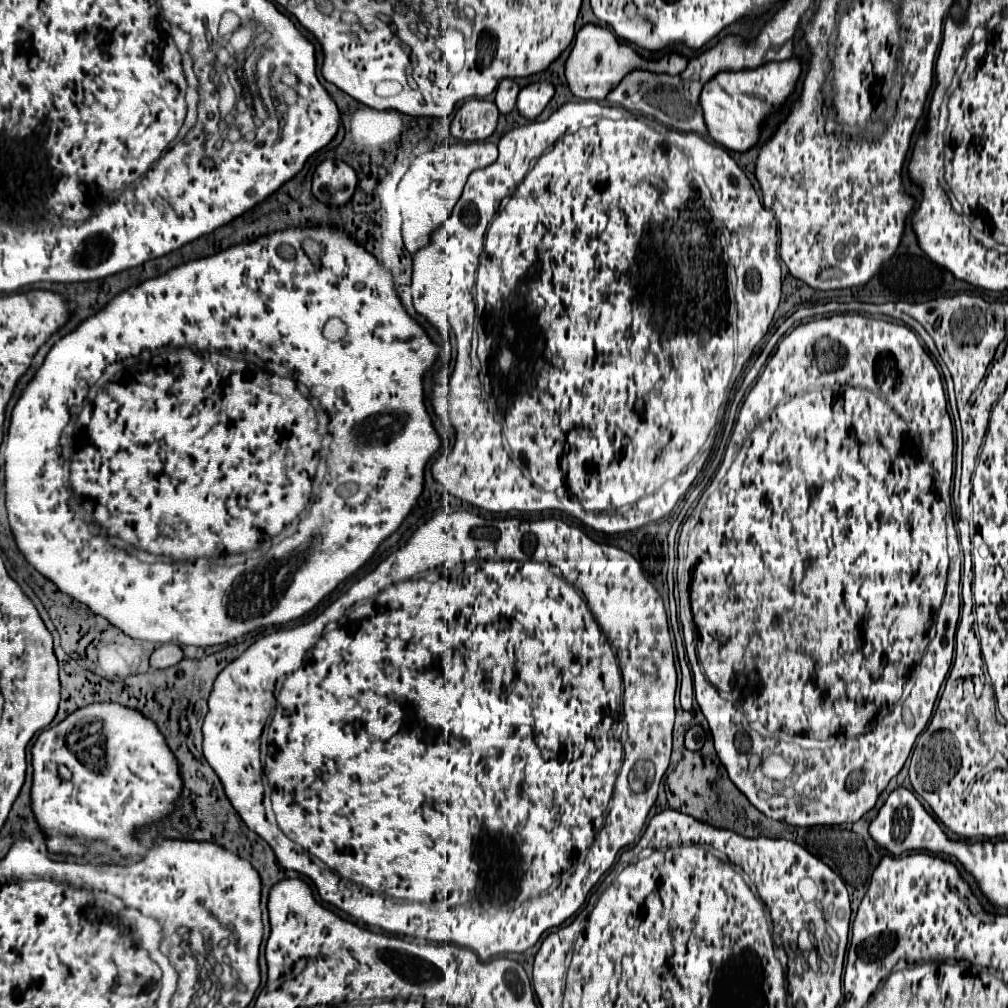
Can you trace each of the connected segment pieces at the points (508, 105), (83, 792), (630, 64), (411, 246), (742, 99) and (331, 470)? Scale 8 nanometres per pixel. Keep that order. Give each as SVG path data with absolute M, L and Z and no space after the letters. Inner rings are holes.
M502 80L496 90L496 106L502 114L510 114L516 106L520 86L514 80Z
M118 702L88 704L68 714L60 724L42 730L32 746L32 766L34 780L30 790L30 808L36 824L46 836L46 848L52 854L80 858L90 842L104 840L124 858L132 858L142 848L136 832L174 814L178 796L182 794L178 760L162 732L158 732L154 720L142 716L136 708L126 708ZM60 764L72 772L72 780L66 782L58 776Z
M586 24L576 34L574 50L570 52L570 58L566 60L566 80L568 80L568 86L574 96L578 96L582 100L602 102L620 84L622 76L626 76L626 72L634 72L634 68L652 70L658 74L668 72L670 76L676 76L676 74L682 74L682 70L686 70L686 64L688 64L688 60L678 54L670 54L660 60L646 60L646 58L638 56L628 44L620 44L618 38L608 28Z
M472 142L472 144L450 144L438 146L428 150L426 154L418 156L408 172L404 174L402 182L398 184L398 200L402 206L402 236L404 246L410 254L416 254L420 248L430 244L432 234L448 220L458 202L462 188L468 176L474 170L486 168L498 158L498 148L492 142Z
M798 58L784 62L768 62L756 70L744 72L722 72L714 76L702 90L704 118L710 136L728 150L748 152L760 140L760 128L768 116L780 112L788 98L796 90L796 82L802 72L802 62Z
M288 228L288 230L282 230L282 232L274 232L274 234L270 234L270 236L262 236L262 238L260 238L260 240L256 240L256 242L250 242L250 244L240 244L240 246L232 246L232 248L228 248L228 250L222 250L222 252L218 252L218 254L214 254L214 256L208 256L208 258L202 258L202 260L192 260L192 262L188 262L188 264L182 264L182 266L178 266L178 268L172 268L172 270L170 270L170 272L168 272L168 274L164 274L164 276L158 276L158 278L152 278L152 280L146 280L146 282L142 282L142 284L140 284L140 286L136 286L136 288L130 288L130 290L126 290L126 292L122 292L122 294L118 294L118 296L116 296L116 298L114 298L114 300L110 300L110 304L108 304L108 306L106 306L106 308L104 308L104 310L100 310L100 312L98 312L98 314L96 314L96 316L92 316L92 318L88 318L88 320L84 320L84 322L82 322L82 324L80 324L80 326L78 326L78 328L76 328L76 330L74 330L74 332L70 332L70 334L66 334L66 336L64 336L64 338L60 338L60 340L58 340L58 342L56 342L56 344L54 344L54 346L52 346L52 350L50 350L50 352L48 352L48 356L46 356L46 360L44 360L44 364L42 364L42 368L40 368L40 370L38 370L38 372L36 372L36 376L34 376L34 378L32 378L32 382L30 382L30 384L28 384L28 386L26 386L26 390L24 390L24 392L22 392L22 396L20 396L20 400L18 400L18 404L16 404L16 406L14 406L14 410L12 410L12 420L10 420L10 430L8 430L8 438L6 438L6 508L8 508L8 516L10 516L10 528L12 528L12 532L14 532L14 538L16 538L16 544L18 544L18 548L20 548L20 552L22 552L22 554L24 554L24 558L26 558L26 560L28 560L28 562L30 562L30 564L32 564L32 566L34 566L34 568L36 568L36 570L38 570L38 572L42 572L42 574L44 574L44 576L46 576L46 578L50 578L50 580L52 580L52 582L54 582L54 584L56 584L56 586L58 586L58 588L60 588L60 590L62 590L62 592L66 592L66 594L70 594L70 596L72 596L72 598L76 598L76 600L78 600L78 602L82 602L82 604L86 604L86 606L88 606L88 608L90 608L90 610L92 610L92 612L94 612L94 614L100 614L100 616L104 616L104 618L108 618L108 620L110 620L110 624L114 624L114 626L116 626L116 628L122 628L122 632L124 632L124 634L126 634L126 636L130 636L130 638L138 638L138 640L148 640L148 642L176 642L176 644L194 644L194 646L212 646L212 644L224 644L224 642L230 642L230 640L234 640L234 638L238 638L238 636L242 636L242 634L246 634L246 632L252 632L252 630L256 630L256 628L260 628L260 626L268 626L268 624L270 624L270 626L274 626L274 624L286 624L286 622L290 622L290 620L296 620L296 618L300 618L300 616L304 616L304 614L306 614L306 612L310 612L310 610L312 610L312 608L314 608L314 606L316 606L316 604L318 604L318 602L320 602L320 600L322 600L322 598L324 598L324 596L326 596L326 594L330 594L330 592L332 592L332 590L334 590L334 588L336 588L336 586L338 586L338 584L340 584L340 582L342 582L342 580L346 580L346 578L348 578L348 576L350 576L350 574L354 574L354 572L356 572L356 570L358 570L358 568L360 568L360 566L362 566L362 564L364 564L364 562L366 562L366 560L370 560L370 558L372 558L372 554L374 554L374 552L376 552L376 548L378 548L378 544L380 544L380 542L382 542L382 540L384 540L384 538L388 538L388 536L390 536L390 534L392 534L392 532L394 532L394 530L398 530L398 526L400 526L400 524L402 524L402 520L404 520L404 518L406 518L406 516L408 516L408 514L410 514L410 510L412 510L412 506L414 506L414 504L416 504L416 500L418 500L418 496L420 496L420 492L422 492L422 486L424 486L424 468L426 468L426 462L428 462L428 460L430 460L430 458L432 458L432 456L434 456L434 454L436 454L436 452L438 452L438 450L440 450L440 446L442 446L442 438L440 438L440 436L438 436L438 432L436 432L436 428L434 428L434 426L432 426L432 420L430 420L430 416L428 416L428 410L426 410L426 406L424 406L424 374L426 374L426 370L428 370L428 368L431 368L431 369L433 369L433 368L434 368L434 367L435 367L435 368L437 368L437 367L438 367L438 368L439 368L439 367L440 367L440 366L441 366L441 365L442 365L442 364L443 364L443 363L446 363L446 365L448 365L448 364L449 364L449 363L450 363L450 361L451 361L451 353L452 353L452 347L451 347L451 350L444 350L444 351L442 351L442 348L440 348L440 346L438 346L438 344L434 344L434 342L432 342L432 340L430 340L430 338L428 338L428 336L426 336L426 332L424 332L424 330L422 330L422 328L420 328L420 326L418 326L418 324L416 324L416 322L414 322L414 320L412 320L412 318L410 318L410 316L408 316L408 312L406 312L406 310L404 310L404 308L402 308L402 304L400 304L400 300L398 300L398 294L396 294L396 286L394 286L394 280L392 280L392 274L390 274L390 272L388 272L388 270L386 270L386 268L384 268L384 266L382 266L382 264L380 264L380 262L378 262L378 260L376 260L376 258L374 258L374 256L372 256L372 254L370 254L370 252L366 252L366 250L364 250L364 248L362 248L362 246L358 246L358 244L356 244L356 242L354 242L354 240L352 240L352 238L350 238L350 236L348 236L348 234L344 234L344 232L342 232L342 230L338 230L338 228L306 228L306 230L300 230L300 228ZM304 240L314 240L314 242L318 242L318 244L320 244L320 254L322 254L322 256L320 256L320 262L318 262L318 268L316 268L316 264L314 264L314 262L312 262L312 260L310 260L310 258L308 258L308 254L306 254L306 252L304 252ZM270 296L294 296L294 298L288 298L288 304L284 304L284 308L282 308L282 304L280 304L280 312L284 312L284 322L282 322L282 324L280 324L280 314L278 314L278 316L274 316L274 314L272 314L272 318L270 318ZM333 317L340 317L340 318L342 318L342 322L344 322L344 324L346 324L346 336L344 336L344 338L342 338L342 340L338 340L338 342L328 342L328 340L326 340L326 338L324 338L324 336L322 336L322 326L324 326L324 325L325 325L325 323L326 323L326 322L327 322L327 320L329 320L329 319L330 319L330 318L333 318ZM234 354L244 354L244 355L243 355L243 359L244 359L244 360L245 360L245 362L246 362L246 363L247 363L247 365L248 365L248 364L251 364L251 365L254 365L254 366L255 366L255 367L254 367L254 368L255 368L255 370L256 370L256 371L261 371L261 369L265 369L265 370L266 370L266 371L268 371L268 372L262 372L262 374L266 374L266 376L262 376L262 380L256 380L256 378L254 378L254 380L252 380L252 378L246 378L246 374L248 374L248 372L246 372L246 364L244 364L244 360L236 360L236 358L234 358ZM120 360L130 360L130 366L132 366L132 368L130 368L130 372L126 372L126 374L124 374L124 378L120 378L120 380L110 380L110 382L108 382L108 384L106 384L106 386L104 386L104 388L106 388L106 392L98 392L98 396L96 396L96 400L94 400L94 402L92 402L92 404L86 404L86 403L84 403L84 400L86 400L86 394L88 394L88 390L90 390L90 388L92 388L92 384L94 384L94 382L98 382L98 380L100 380L100 376L102 376L102 374L104 374L104 370L106 370L106 366L108 366L108 364L114 364L114 362L120 362ZM142 360L144 360L144 362L146 362L146 366L142 366L142 364L140 364L140 362L142 362ZM292 378L293 378L293 379L294 379L294 380L296 380L296 382L302 382L302 384L304 384L304 386L306 386L306 388L308 388L308 390L310 390L310 396L312 396L312 398L316 398L316 400L320 400L320 406L322 406L322 410L324 410L324 412L326 412L326 414L328 414L328 418L330 418L330 432L332 432L332 434L334 434L334 440L332 440L332 446L330 446L330 454L328 454L328 457L327 457L327 460L326 460L326 474L325 474L325 480L324 480L324 482L323 482L323 483L322 483L322 485L321 485L321 484L320 484L320 485L319 485L319 486L320 486L320 489L321 489L321 491L320 491L320 494L319 494L319 497L318 497L318 500L316 500L316 502L314 502L314 503L313 503L313 501L311 501L311 502L310 502L310 476L312 476L312 474L314 474L314 470L316 470L316 464L318 464L318 450L320 450L320 436L318 436L318 434L316 434L316 416L314 416L314 410L312 410L312 408L310 408L310 404L308 404L308 400L306 400L306 398L304 398L304 396L302 396L302 394L300 394L300 392L298 392L298 390L296 390L296 382L294 382L294 380L292 380ZM74 412L77 412L77 414L78 414L78 415L79 415L79 414L80 414L80 416L78 416L78 442L76 442L76 444L74 444L74 450L72 450L72 456L70 456L70 462L68 462L68 460L66 460L66 458L62 458L62 452L60 452L60 448L62 448L62 438L66 438L66 436L62 436L62 432L64 432L64 428L66 428L66 424L68 424L68 420L70 420L70 416L72 416L72 414L74 414ZM337 486L344 486L344 488L346 488L346 490L348 490L348 492L344 492L344 494L348 494L348 496L340 496L340 494L337 494L337 490L336 490L336 488L337 488ZM74 500L78 500L78 504L80 504L80 506L84 506L84 510L82 510L82 512L76 512L76 510L74 510L74 508L72 508L72 504L74 504ZM286 522L298 522L298 530L296 530L296 534L292 534L292 536L290 536L290 538L284 538L284 540L282 540L282 542L278 542L278 544L272 544L272 546L270 546L270 548L268 548L268 550L264 550L264 552L256 552L256 554L254 554L254 556L250 556L250 558L247 558L247 556L245 556L245 555L244 555L244 554L240 554L240 552L244 552L244 550L252 550L252 548L256 548L256 550L260 550L260 548L258 548L258 542L260 542L260 540L262 540L262 538L264 538L264 536L266 536L266 534L270 534L270 536L276 536L276 534L278 534L278 532L280 532L280 530L282 530L282 526L284 526L284 524L286 524ZM110 536L118 536L118 538L122 538L122 540L124 540L124 542L130 542L130 544L136 544L136 546L138 546L138 548L144 548L144 550L148 550L148 552L152 552L152 554L153 554L153 556L155 556L155 560L154 560L154 561L153 561L153 562L152 562L152 563L148 563L148 562L140 562L140 560L138 560L138 558L136 558L136 556L132 556L132 554L130 554L130 552L126 552L126 550L122 550L122 548L116 548L116 546L114 546L114 544L112 544L112 540L110 540Z

